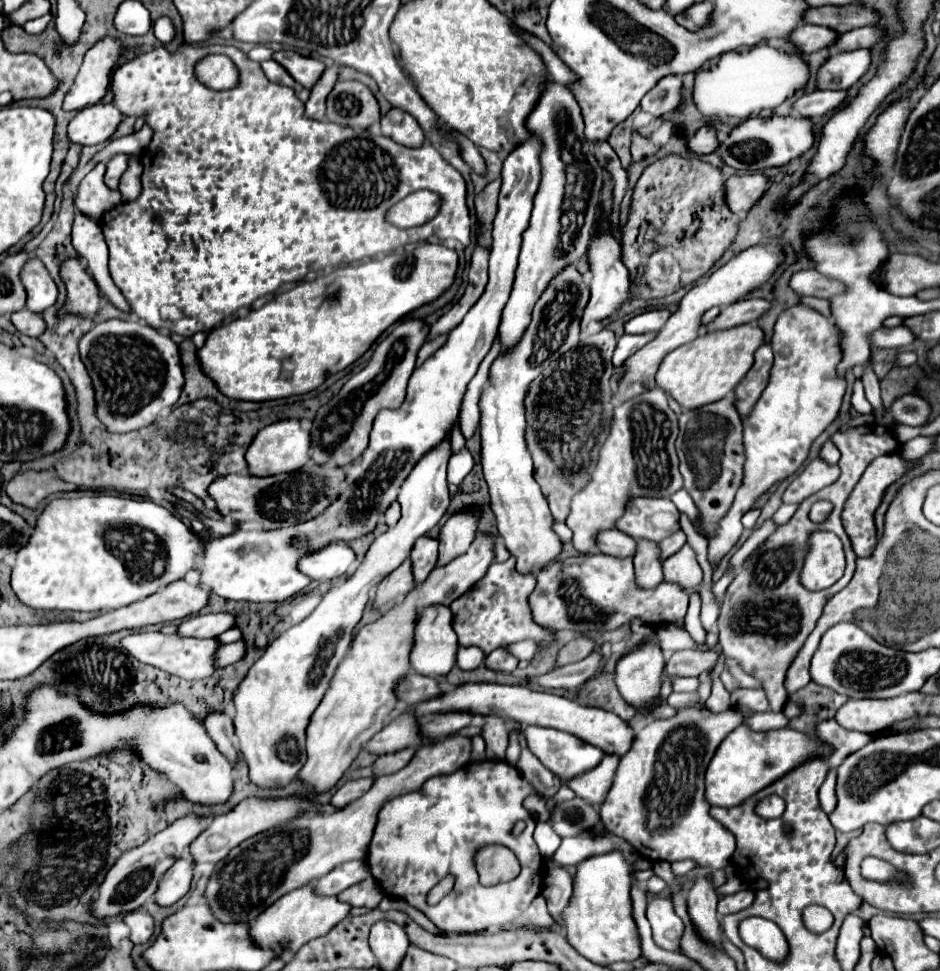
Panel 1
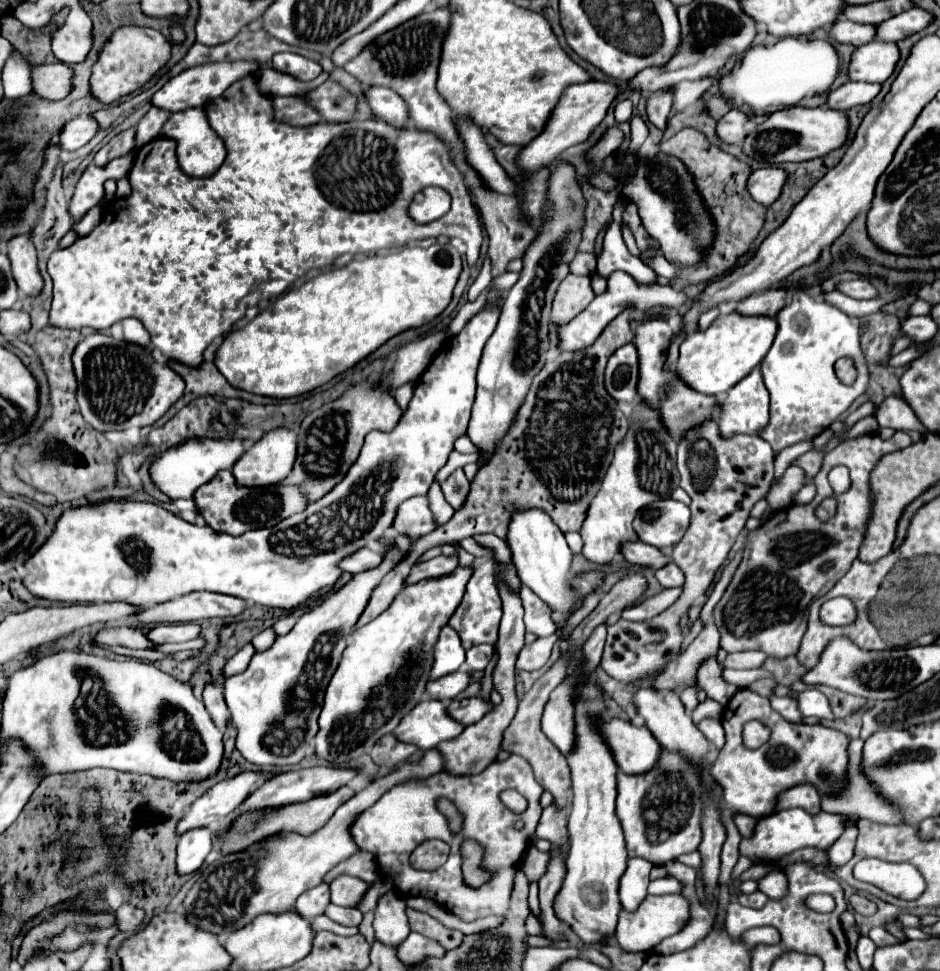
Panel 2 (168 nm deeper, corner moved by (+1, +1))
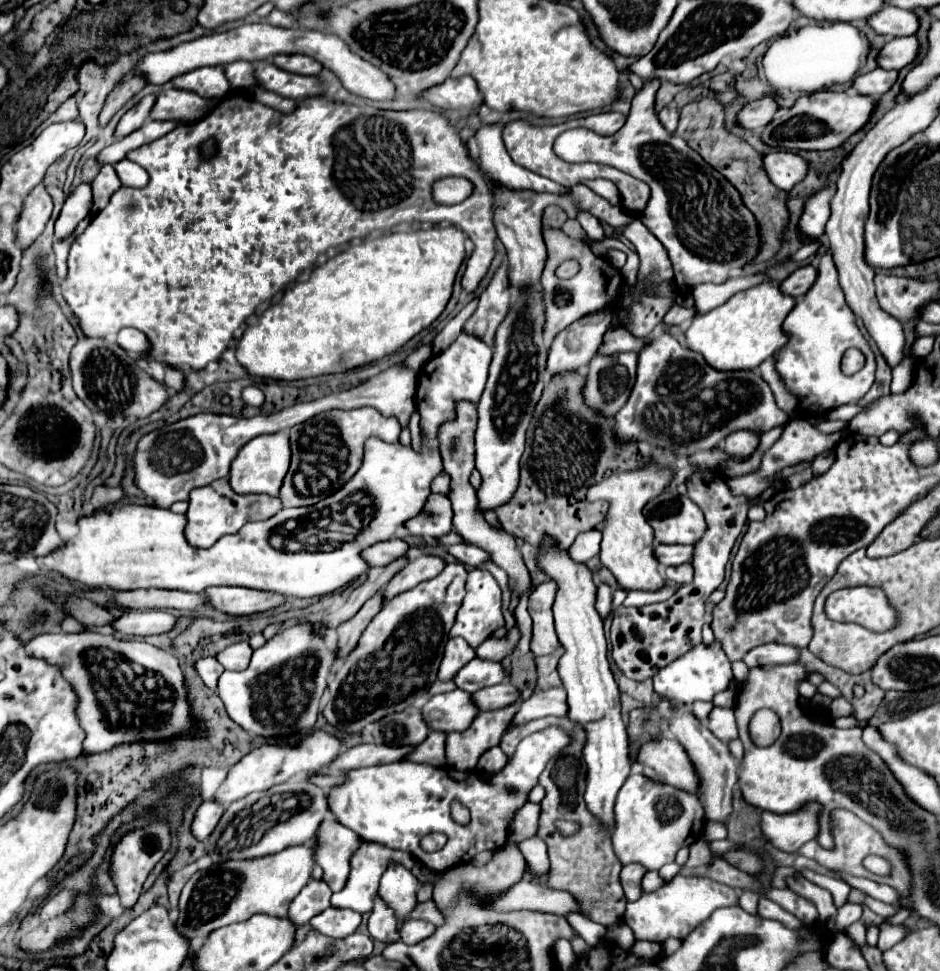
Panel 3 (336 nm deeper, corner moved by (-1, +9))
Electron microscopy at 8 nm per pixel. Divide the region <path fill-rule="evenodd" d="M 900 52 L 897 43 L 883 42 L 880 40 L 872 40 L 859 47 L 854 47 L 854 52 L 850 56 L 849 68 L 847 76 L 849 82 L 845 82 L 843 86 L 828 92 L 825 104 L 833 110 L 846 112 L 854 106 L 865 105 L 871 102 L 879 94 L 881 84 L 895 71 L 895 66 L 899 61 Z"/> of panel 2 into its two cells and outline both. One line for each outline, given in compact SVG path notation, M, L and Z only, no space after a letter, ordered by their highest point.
M872 40L854 47L847 76L852 82L882 84L895 71L899 57L897 43Z
M845 82L843 86L828 92L825 104L833 110L846 112L854 106L871 102L879 94L881 86L868 82Z

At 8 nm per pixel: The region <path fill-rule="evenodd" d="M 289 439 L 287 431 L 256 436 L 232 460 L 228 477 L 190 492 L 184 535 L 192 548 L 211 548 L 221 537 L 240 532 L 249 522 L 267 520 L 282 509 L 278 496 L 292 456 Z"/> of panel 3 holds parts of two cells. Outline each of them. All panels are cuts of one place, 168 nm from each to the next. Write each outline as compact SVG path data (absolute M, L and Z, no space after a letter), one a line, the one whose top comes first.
M281 431L276 434L256 436L245 444L245 447L241 448L241 451L232 460L229 470L228 481L233 491L238 495L265 494L278 497L292 456L289 439L288 432Z
M228 477L214 480L211 484L194 488L190 492L189 508L184 514L186 518L185 539L192 548L211 548L221 537L240 532L245 524L271 518L282 509L281 503L278 497L265 494L238 495L229 486Z

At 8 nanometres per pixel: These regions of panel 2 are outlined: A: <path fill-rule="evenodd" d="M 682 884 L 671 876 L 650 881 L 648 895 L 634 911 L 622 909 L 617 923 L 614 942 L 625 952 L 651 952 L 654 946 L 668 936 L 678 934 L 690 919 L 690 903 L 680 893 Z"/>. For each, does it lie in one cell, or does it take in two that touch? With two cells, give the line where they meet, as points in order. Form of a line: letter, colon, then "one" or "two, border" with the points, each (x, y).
A: two, border (679, 893), (663, 894), (648, 895)

